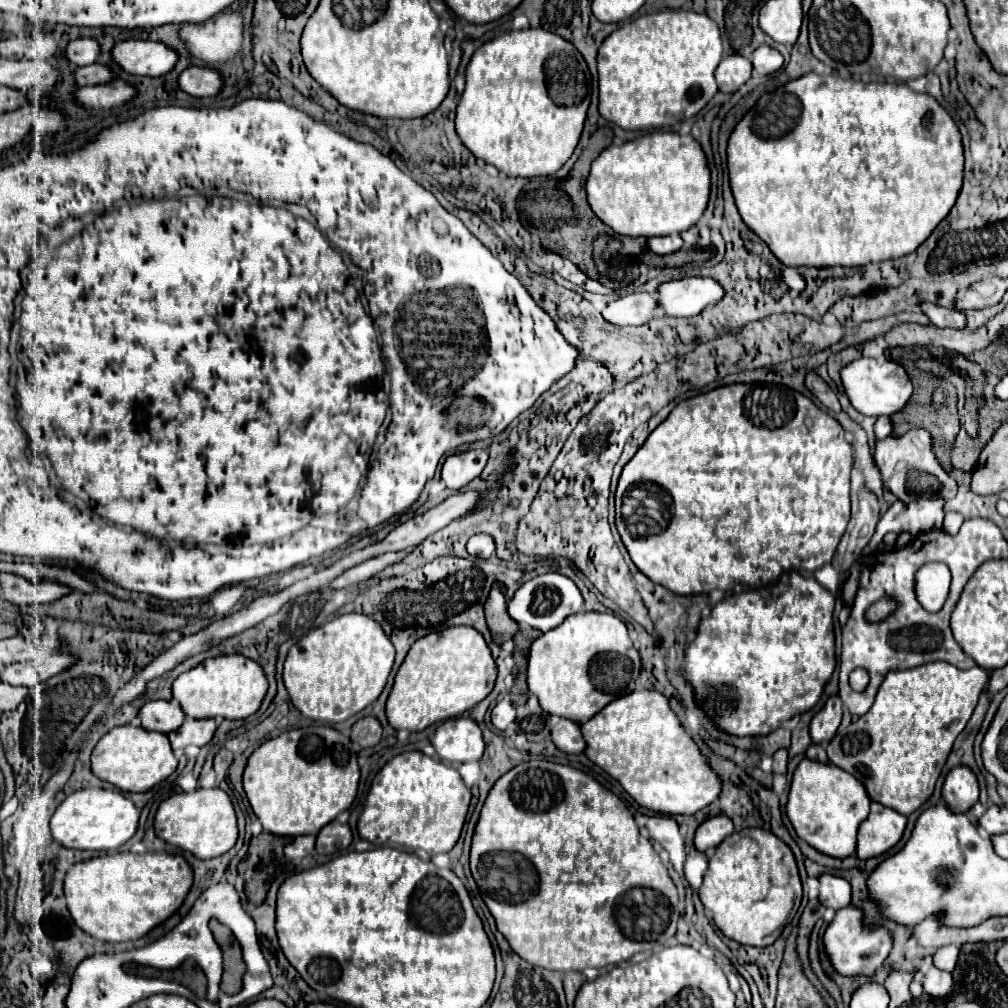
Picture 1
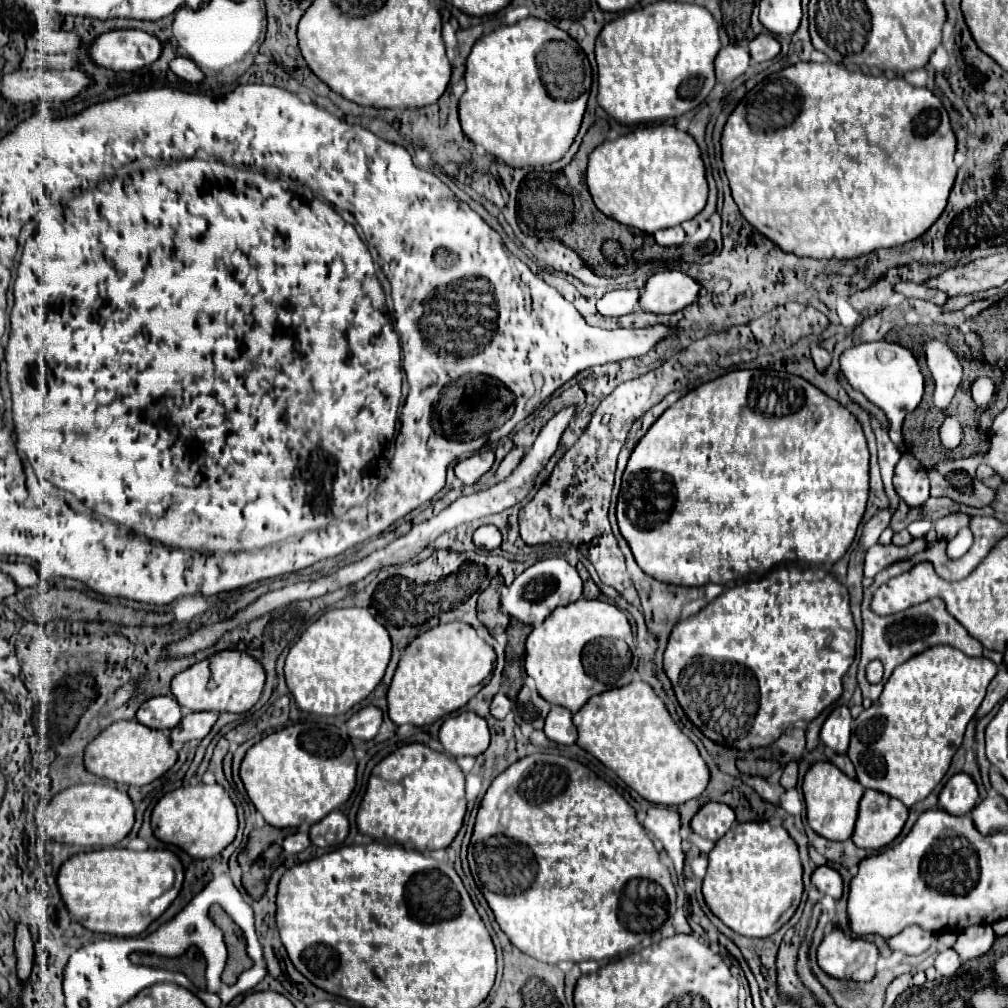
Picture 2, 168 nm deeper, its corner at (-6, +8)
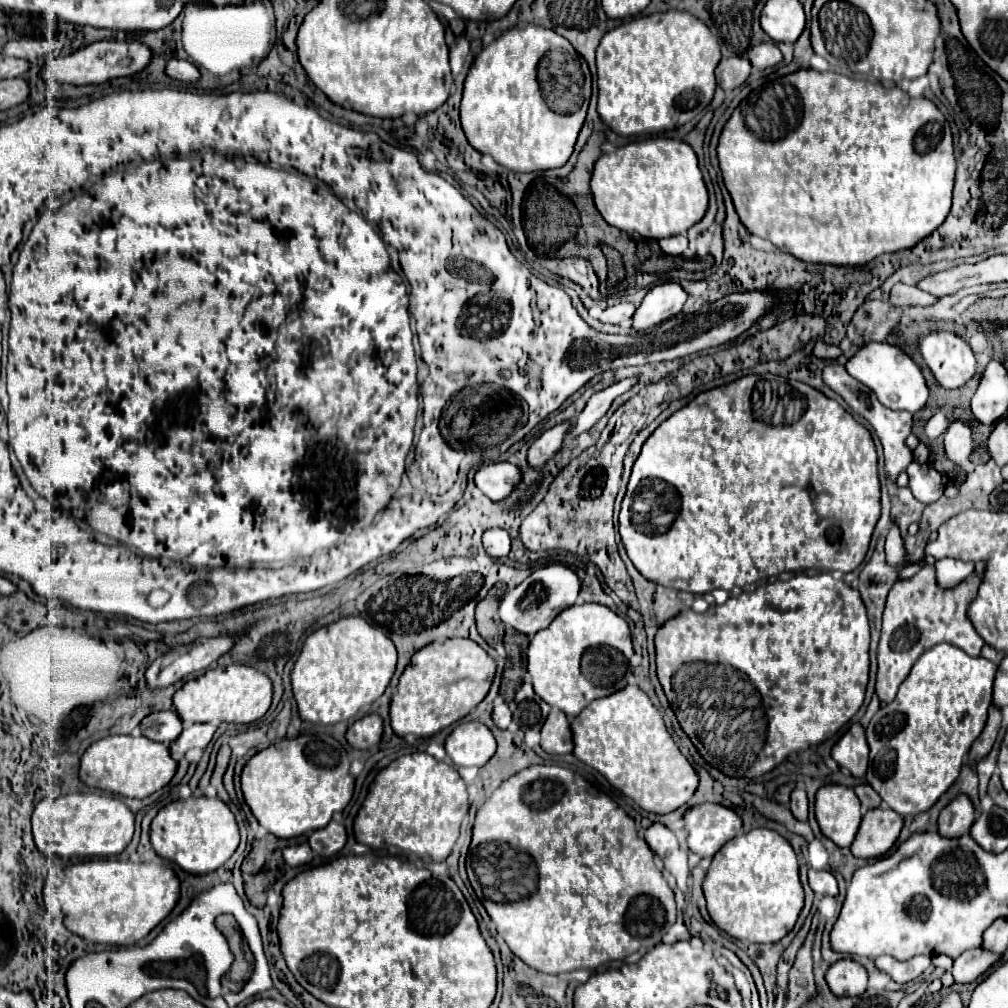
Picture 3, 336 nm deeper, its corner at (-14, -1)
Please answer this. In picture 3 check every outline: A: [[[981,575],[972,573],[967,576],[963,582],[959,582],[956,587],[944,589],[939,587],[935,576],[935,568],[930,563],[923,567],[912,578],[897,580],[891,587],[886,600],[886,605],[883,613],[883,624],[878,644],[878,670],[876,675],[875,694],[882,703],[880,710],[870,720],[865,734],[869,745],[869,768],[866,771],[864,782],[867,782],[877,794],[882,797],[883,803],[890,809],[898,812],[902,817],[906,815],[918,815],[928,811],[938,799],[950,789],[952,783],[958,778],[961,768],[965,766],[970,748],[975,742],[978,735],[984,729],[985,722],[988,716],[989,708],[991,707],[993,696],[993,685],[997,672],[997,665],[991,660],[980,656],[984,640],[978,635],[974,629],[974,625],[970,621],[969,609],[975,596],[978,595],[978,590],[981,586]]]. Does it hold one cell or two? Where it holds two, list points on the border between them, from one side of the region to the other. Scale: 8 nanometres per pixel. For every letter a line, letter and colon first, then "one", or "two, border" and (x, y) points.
A: two, border (979, 656), (970, 655), (951, 643), (933, 645), (909, 669), (895, 697), (882, 704)

